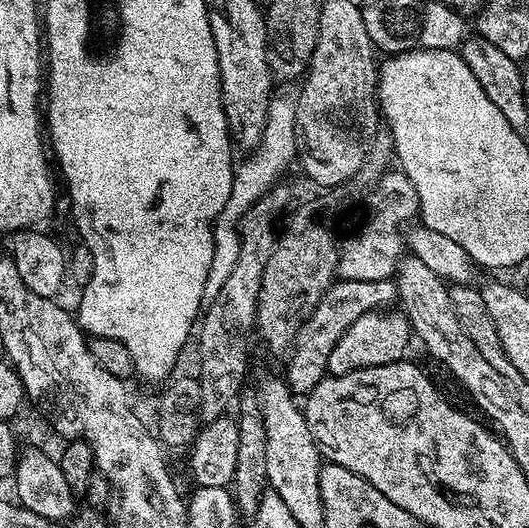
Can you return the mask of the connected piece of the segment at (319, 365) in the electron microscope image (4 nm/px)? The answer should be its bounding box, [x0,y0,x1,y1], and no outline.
[285,279,399,394]

